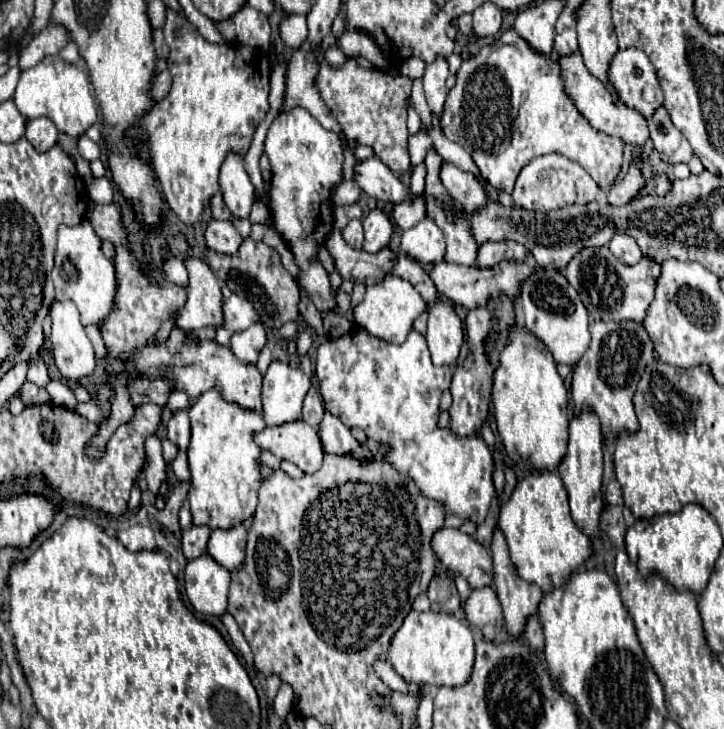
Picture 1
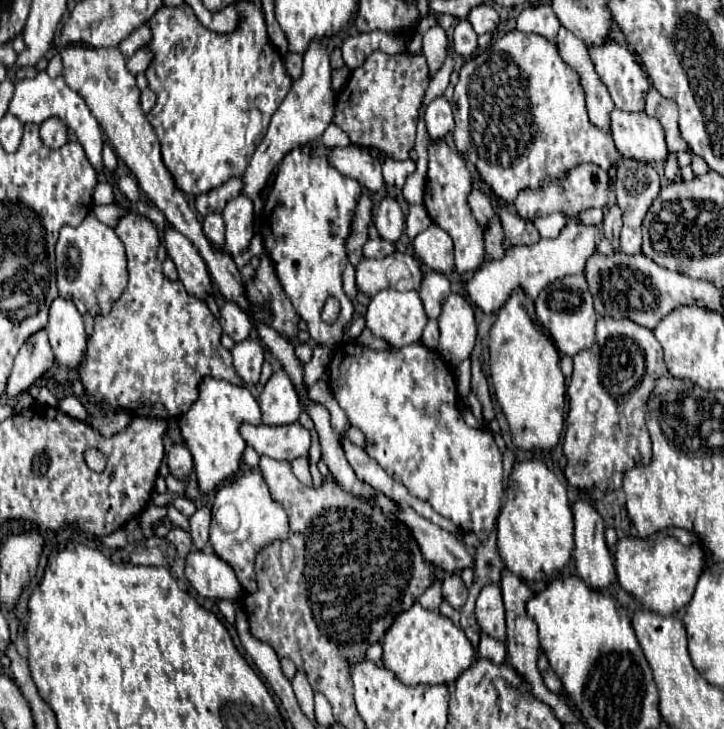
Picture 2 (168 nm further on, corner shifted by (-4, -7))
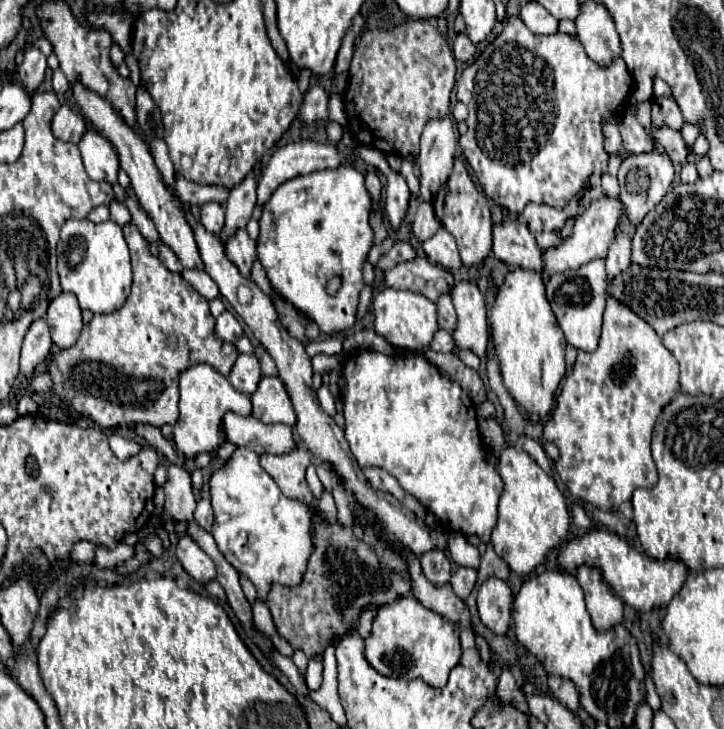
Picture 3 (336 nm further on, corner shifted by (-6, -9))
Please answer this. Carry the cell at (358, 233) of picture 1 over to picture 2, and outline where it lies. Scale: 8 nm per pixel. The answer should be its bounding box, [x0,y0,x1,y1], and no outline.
[363,238,395,258]

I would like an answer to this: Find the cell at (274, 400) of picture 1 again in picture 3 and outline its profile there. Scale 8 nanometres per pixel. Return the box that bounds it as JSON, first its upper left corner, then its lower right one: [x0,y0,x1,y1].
[251,376,297,426]

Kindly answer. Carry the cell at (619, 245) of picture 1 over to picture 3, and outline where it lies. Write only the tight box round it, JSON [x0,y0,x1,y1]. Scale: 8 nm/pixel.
[619,152,673,226]

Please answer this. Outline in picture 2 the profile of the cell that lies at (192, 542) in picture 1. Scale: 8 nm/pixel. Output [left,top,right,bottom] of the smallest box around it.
[189,506,211,550]

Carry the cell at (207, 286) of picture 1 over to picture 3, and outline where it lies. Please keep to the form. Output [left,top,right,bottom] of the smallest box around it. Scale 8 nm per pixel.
[73,84,203,270]

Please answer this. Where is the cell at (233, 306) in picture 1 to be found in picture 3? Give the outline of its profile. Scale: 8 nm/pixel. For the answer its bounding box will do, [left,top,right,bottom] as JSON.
[215,310,243,342]

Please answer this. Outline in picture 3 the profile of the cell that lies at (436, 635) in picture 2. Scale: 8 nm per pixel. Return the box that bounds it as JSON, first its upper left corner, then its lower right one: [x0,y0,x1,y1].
[365,594,461,688]

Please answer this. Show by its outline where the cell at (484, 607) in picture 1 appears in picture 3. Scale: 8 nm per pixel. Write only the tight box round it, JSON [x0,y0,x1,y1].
[477,578,511,636]

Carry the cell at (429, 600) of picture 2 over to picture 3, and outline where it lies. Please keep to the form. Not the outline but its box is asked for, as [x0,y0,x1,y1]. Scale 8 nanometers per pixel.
[419,550,451,586]

